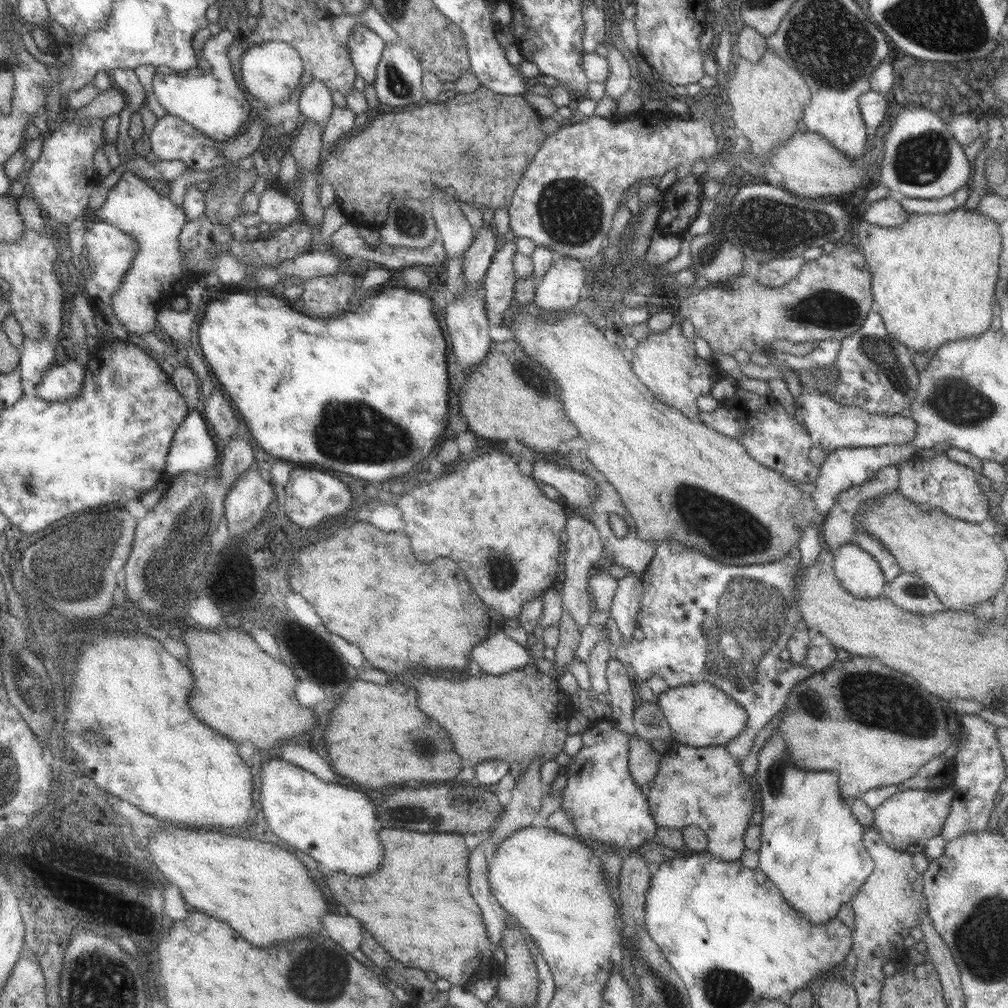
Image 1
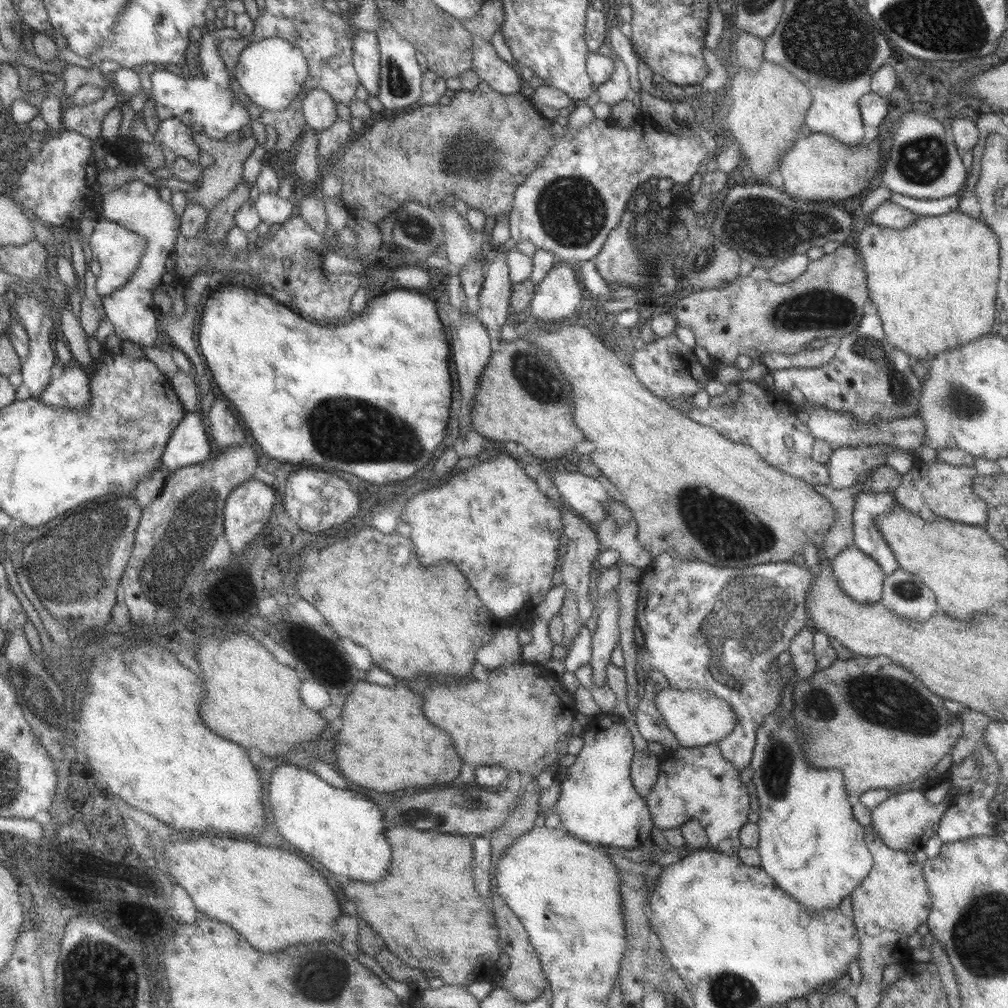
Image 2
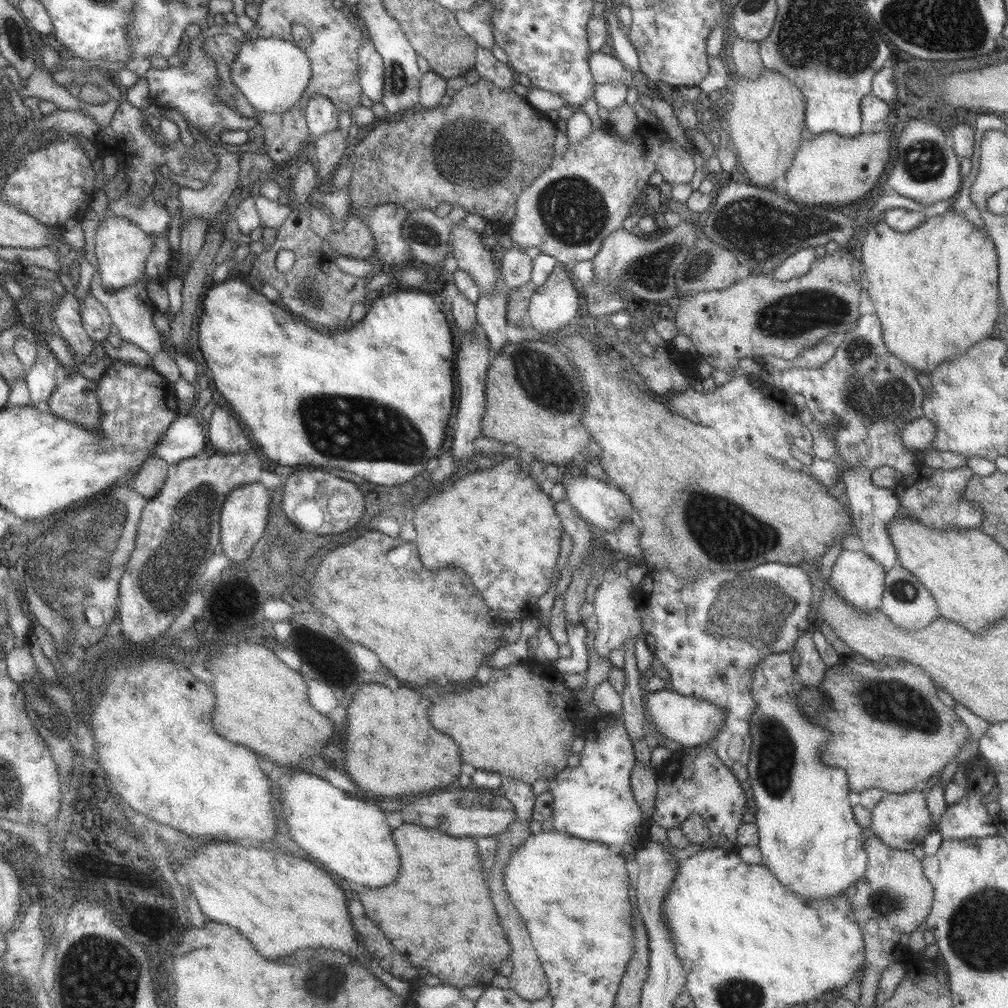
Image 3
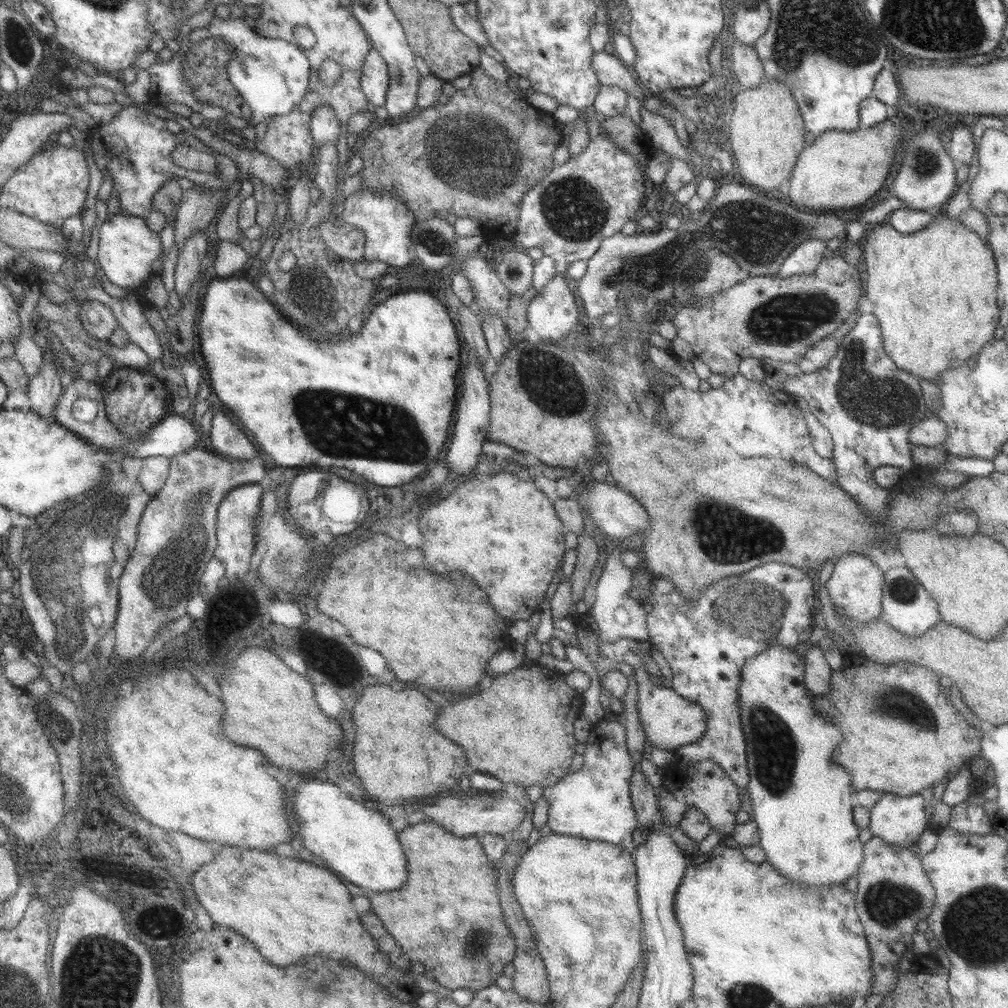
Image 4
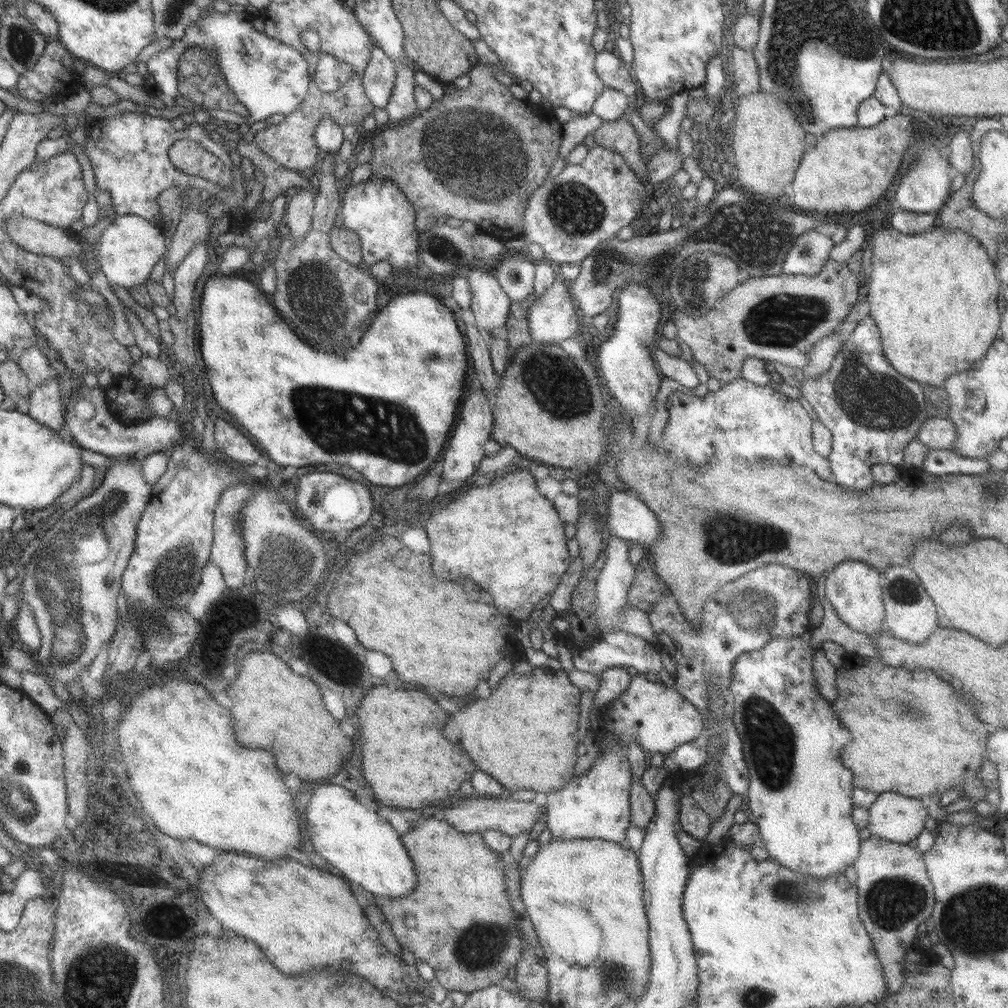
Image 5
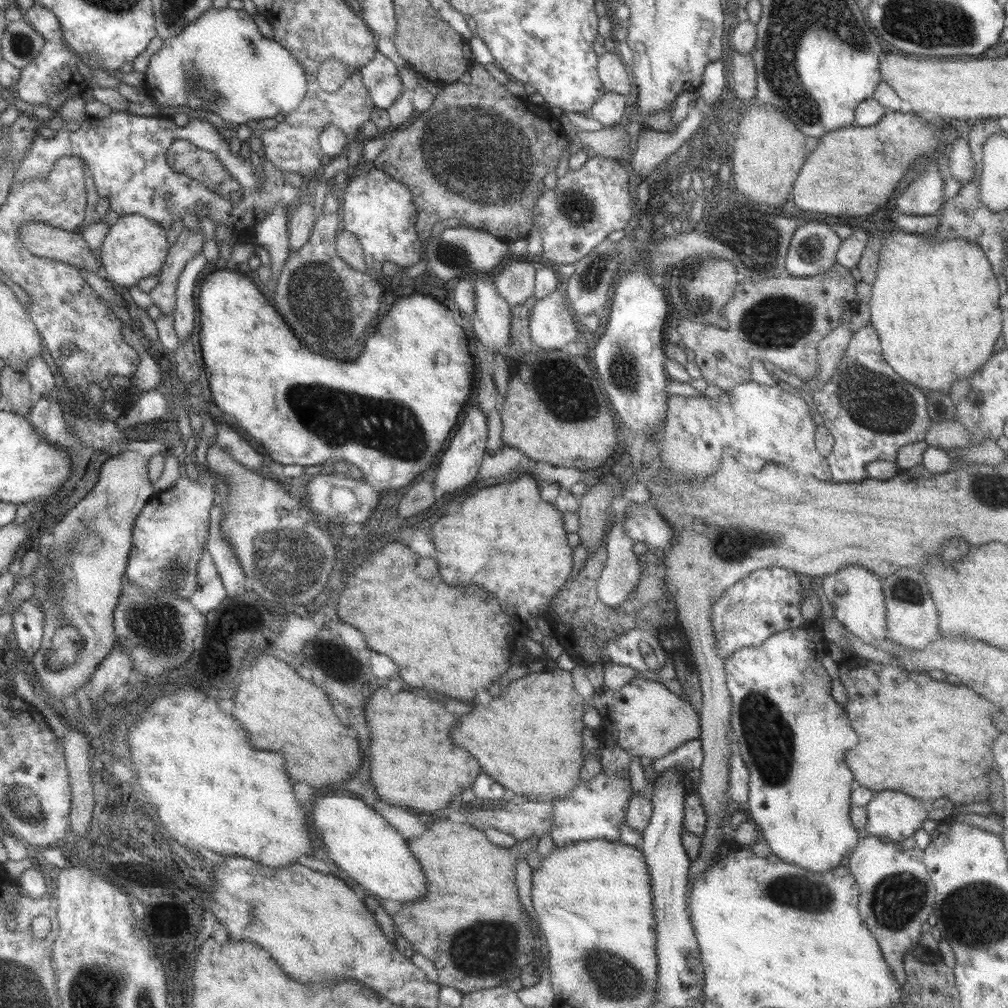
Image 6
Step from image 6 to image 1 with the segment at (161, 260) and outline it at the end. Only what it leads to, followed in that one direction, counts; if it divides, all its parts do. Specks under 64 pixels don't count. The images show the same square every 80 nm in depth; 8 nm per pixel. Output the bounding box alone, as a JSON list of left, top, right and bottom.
[85,219,140,340]

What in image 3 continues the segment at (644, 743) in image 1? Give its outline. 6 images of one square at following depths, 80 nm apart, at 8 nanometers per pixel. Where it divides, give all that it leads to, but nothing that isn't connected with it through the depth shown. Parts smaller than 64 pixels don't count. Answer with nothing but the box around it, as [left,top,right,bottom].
[630,762,656,820]

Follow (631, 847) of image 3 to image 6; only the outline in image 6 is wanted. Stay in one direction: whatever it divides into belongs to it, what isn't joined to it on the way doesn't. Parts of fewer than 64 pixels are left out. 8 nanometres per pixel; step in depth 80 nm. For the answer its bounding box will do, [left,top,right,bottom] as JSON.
[550,772,632,848]

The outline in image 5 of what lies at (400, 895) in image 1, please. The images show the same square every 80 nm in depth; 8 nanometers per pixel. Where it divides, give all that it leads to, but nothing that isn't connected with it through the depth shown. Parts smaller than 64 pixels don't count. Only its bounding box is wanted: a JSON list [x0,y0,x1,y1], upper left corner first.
[385,816,522,994]

